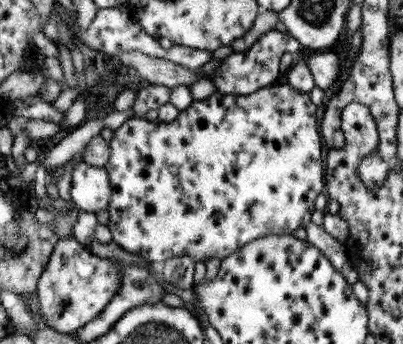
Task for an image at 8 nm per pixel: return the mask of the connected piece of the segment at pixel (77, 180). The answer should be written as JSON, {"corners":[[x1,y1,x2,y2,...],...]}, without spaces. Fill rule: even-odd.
{"corners":[[83,161,77,163,70,175,68,192,71,205,80,211,95,214,106,209,110,196,106,169]]}

